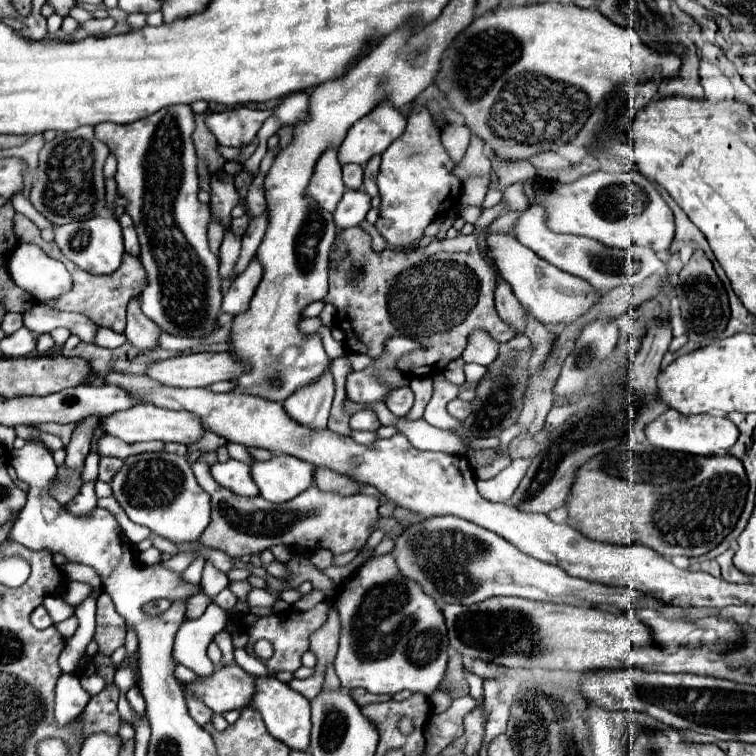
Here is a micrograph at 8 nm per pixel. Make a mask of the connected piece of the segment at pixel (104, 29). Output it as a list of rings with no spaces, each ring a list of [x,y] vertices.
[[[104,18],[104,20],[86,20],[80,24],[80,28],[84,28],[90,36],[102,36],[102,34],[108,34],[112,28],[114,28],[114,20],[112,18]]]

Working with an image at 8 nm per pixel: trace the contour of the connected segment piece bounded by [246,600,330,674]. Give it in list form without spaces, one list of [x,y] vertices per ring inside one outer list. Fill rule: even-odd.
[[[324,600],[324,602],[316,604],[314,608],[310,608],[310,610],[306,610],[306,612],[288,610],[288,612],[284,612],[284,614],[262,616],[258,622],[254,622],[252,626],[248,626],[248,632],[250,632],[250,642],[248,642],[248,646],[246,646],[248,654],[254,656],[254,644],[256,644],[260,638],[264,638],[264,640],[268,640],[268,642],[274,646],[272,658],[266,660],[266,666],[272,670],[272,674],[282,672],[282,670],[288,670],[288,672],[298,670],[298,668],[302,666],[300,658],[302,658],[302,654],[308,650],[308,636],[310,636],[314,630],[318,630],[318,628],[328,620],[328,610],[330,610],[330,606],[328,606],[328,602]]]

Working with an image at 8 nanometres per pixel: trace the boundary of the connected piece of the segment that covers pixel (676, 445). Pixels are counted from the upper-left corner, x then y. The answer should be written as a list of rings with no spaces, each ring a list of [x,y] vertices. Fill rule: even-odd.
[[[666,410],[646,426],[646,440],[652,446],[664,448],[664,450],[678,450],[686,454],[700,454],[700,456],[724,454],[736,442],[736,438],[738,438],[738,430],[728,418],[710,416],[710,414],[684,416],[684,414],[678,414],[676,410]]]

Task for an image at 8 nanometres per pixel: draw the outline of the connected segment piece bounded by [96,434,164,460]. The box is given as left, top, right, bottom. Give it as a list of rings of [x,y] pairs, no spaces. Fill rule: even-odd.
[[[102,434],[96,440],[96,448],[100,456],[116,456],[116,458],[128,458],[134,454],[142,454],[142,452],[160,452],[164,448],[162,442],[124,442],[112,434]]]

